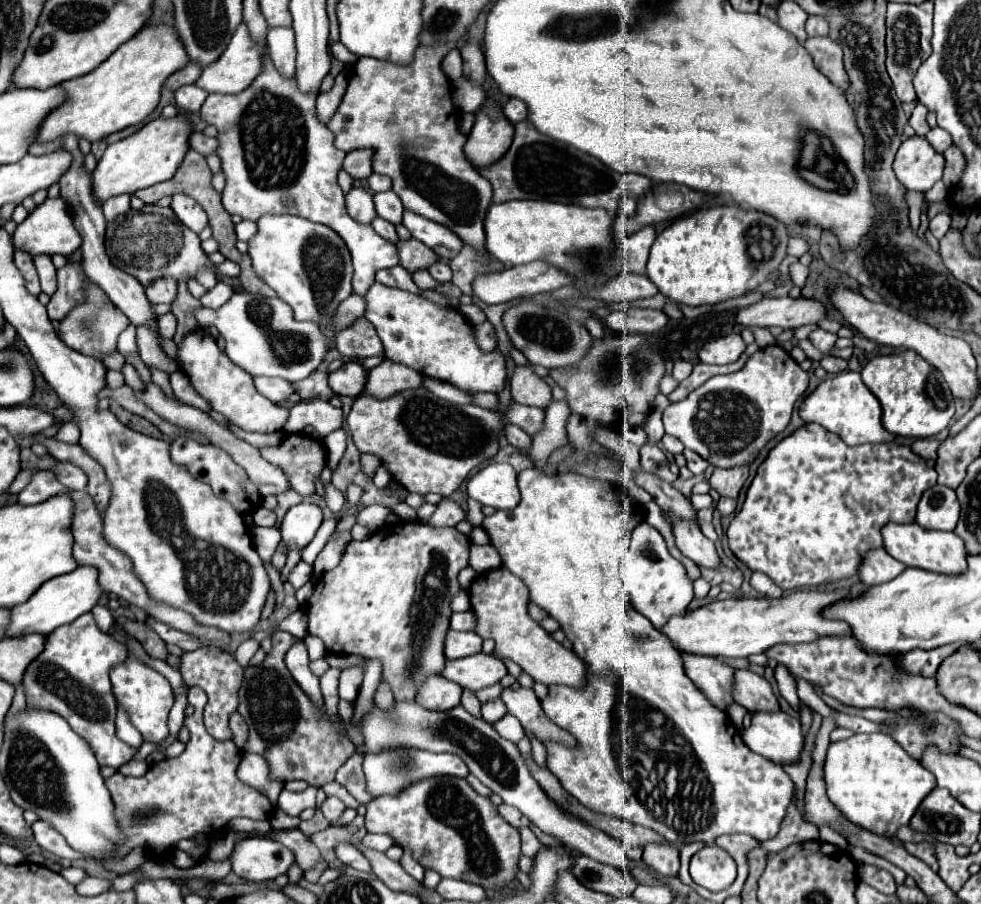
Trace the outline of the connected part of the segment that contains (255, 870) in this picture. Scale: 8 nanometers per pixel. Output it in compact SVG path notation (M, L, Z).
M260 836L238 842L230 854L232 872L254 882L266 882L286 874L292 862L294 854L286 846Z

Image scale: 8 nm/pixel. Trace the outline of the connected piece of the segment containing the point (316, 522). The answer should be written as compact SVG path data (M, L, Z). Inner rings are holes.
M298 504L288 510L280 524L282 542L288 550L302 550L310 544L322 524L322 512L314 504Z

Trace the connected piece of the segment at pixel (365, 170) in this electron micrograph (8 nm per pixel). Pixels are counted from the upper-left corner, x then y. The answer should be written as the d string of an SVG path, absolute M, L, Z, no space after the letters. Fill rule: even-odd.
M352 150L344 158L344 170L352 178L368 178L372 174L370 166L370 150Z

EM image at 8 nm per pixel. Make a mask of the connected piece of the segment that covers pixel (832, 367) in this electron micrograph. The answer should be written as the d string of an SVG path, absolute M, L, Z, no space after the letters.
M826 354L822 360L820 360L820 366L830 372L830 374L838 374L838 372L844 372L846 366L848 366L848 360L844 358L838 358L838 356L832 356L832 354Z

